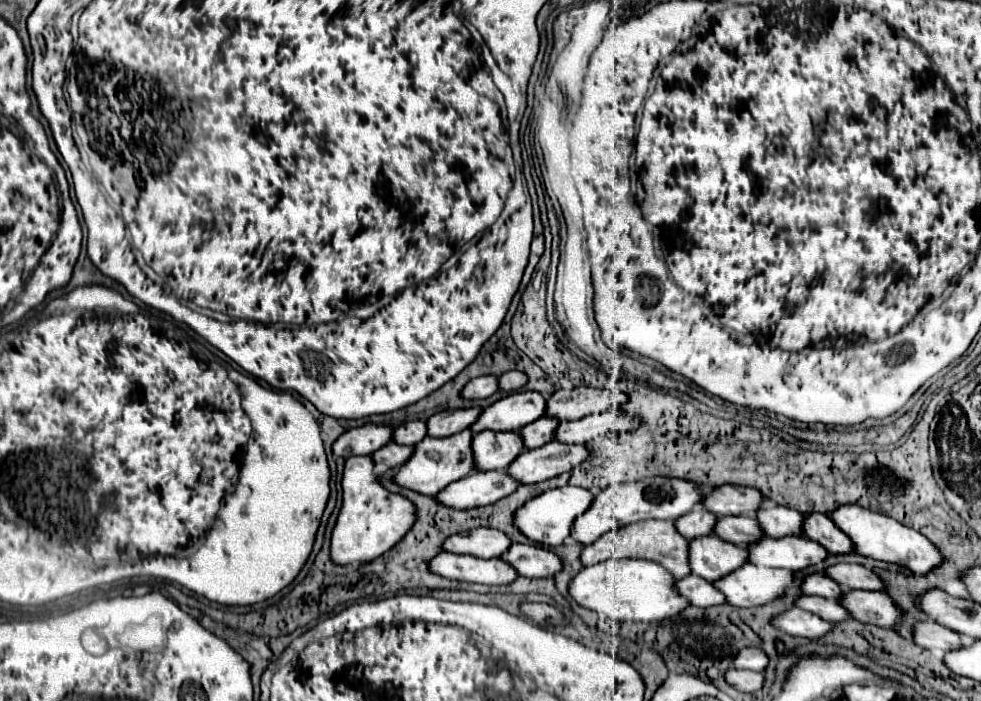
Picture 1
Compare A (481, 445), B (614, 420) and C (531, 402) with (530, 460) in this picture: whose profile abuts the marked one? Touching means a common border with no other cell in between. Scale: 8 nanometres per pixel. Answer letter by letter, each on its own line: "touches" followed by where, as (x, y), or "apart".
A: touches (513, 460)
B: touches (568, 443)
C: apart

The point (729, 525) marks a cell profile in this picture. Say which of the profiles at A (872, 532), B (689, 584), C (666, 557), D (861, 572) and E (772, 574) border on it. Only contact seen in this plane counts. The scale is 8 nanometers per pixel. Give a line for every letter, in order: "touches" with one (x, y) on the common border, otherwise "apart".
A: apart
B: apart
C: apart
D: apart
E: apart

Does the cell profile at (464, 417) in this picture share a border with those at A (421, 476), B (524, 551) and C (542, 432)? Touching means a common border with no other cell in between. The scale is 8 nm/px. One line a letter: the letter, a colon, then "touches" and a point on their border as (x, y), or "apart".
A: touches (447, 436)
B: apart
C: apart

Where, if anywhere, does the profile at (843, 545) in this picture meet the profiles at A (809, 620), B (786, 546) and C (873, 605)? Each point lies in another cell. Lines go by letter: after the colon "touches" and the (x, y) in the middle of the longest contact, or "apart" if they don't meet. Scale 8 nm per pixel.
A: apart
B: touches (817, 542)
C: apart

